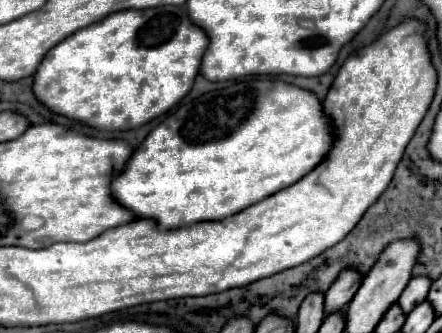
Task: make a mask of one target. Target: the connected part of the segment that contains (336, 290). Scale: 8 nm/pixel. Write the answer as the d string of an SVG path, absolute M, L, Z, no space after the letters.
M344 268L338 274L336 282L330 286L330 290L326 292L326 314L344 310L346 304L350 302L350 298L360 288L360 282L362 282L362 274L358 270Z

